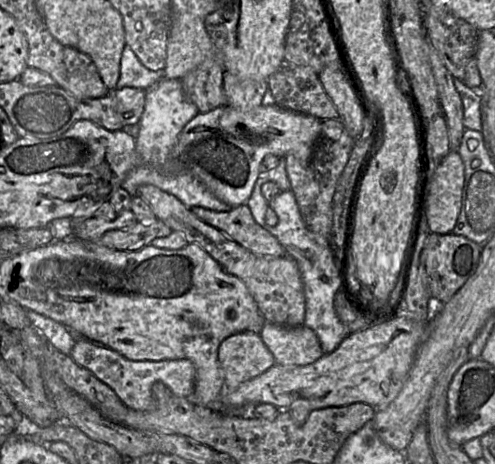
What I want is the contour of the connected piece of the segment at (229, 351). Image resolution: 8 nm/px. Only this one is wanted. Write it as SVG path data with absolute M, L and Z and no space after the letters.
M244 331L224 339L218 349L224 372L223 392L232 392L276 364L275 358L257 333Z

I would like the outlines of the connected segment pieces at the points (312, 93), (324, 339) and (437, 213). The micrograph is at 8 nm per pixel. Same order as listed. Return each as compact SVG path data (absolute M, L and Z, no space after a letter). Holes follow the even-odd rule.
M284 59L267 79L274 103L288 110L313 116L319 120L338 118L338 112L327 95L318 74L310 67Z
M261 173L245 205L251 210L257 224L275 236L285 248L286 256L296 262L304 287L304 325L314 331L324 354L331 353L349 335L334 308L334 297L341 287L341 264L339 263L337 268L337 260L328 240L322 235L312 232L305 225L294 193L291 190L282 191L269 201L261 192L261 187L266 182L269 182L269 179L265 179ZM268 209L272 209L277 215L276 226L269 226L265 221Z
M452 150L430 173L425 224L430 233L451 234L462 207L465 164L458 152Z

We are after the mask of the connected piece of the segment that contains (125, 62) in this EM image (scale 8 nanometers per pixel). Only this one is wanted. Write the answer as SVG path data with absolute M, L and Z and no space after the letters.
M128 45L124 47L116 89L132 87L146 90L154 86L162 77L162 70L153 71L146 68Z

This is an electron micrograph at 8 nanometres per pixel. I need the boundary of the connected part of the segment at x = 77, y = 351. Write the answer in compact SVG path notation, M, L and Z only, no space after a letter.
M84 338L75 340L69 356L76 364L90 371L98 380L110 387L127 408L137 411L153 411L156 408L156 401L152 395L152 386L155 382L163 382L176 396L181 398L190 398L196 383L196 368L187 359L129 360L116 351Z

